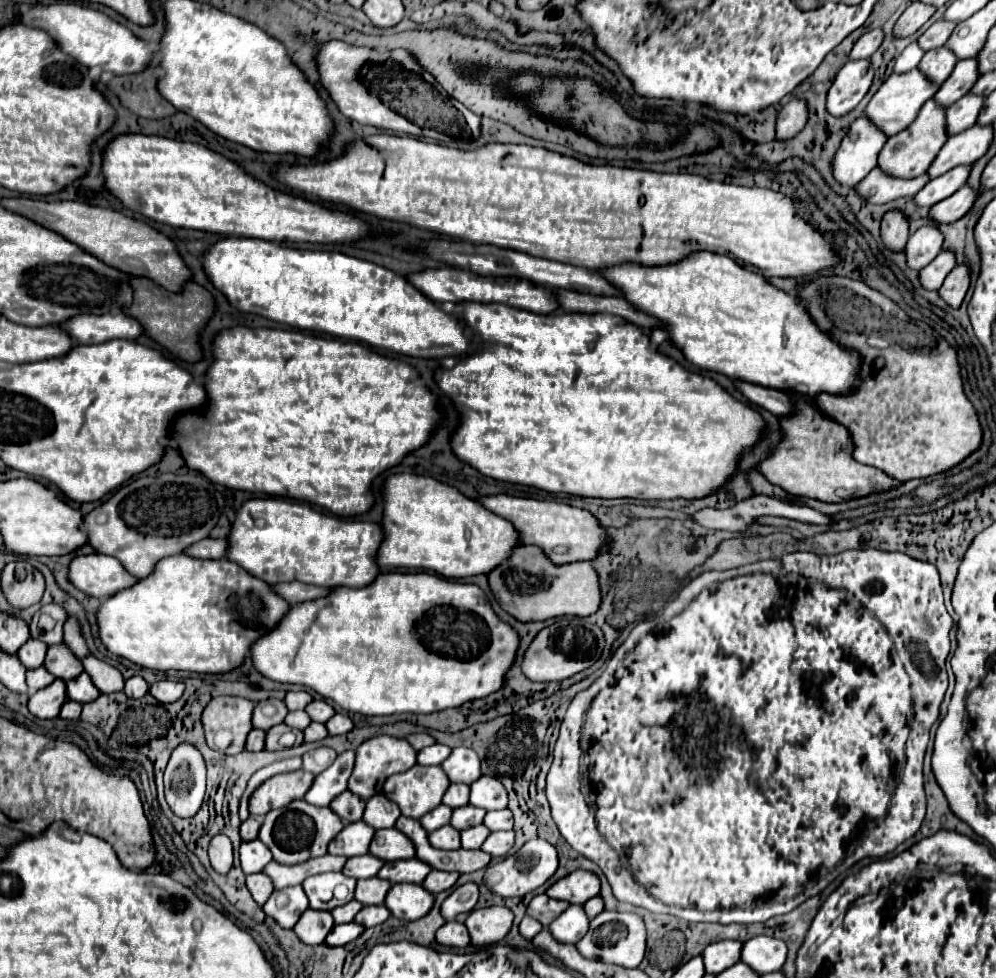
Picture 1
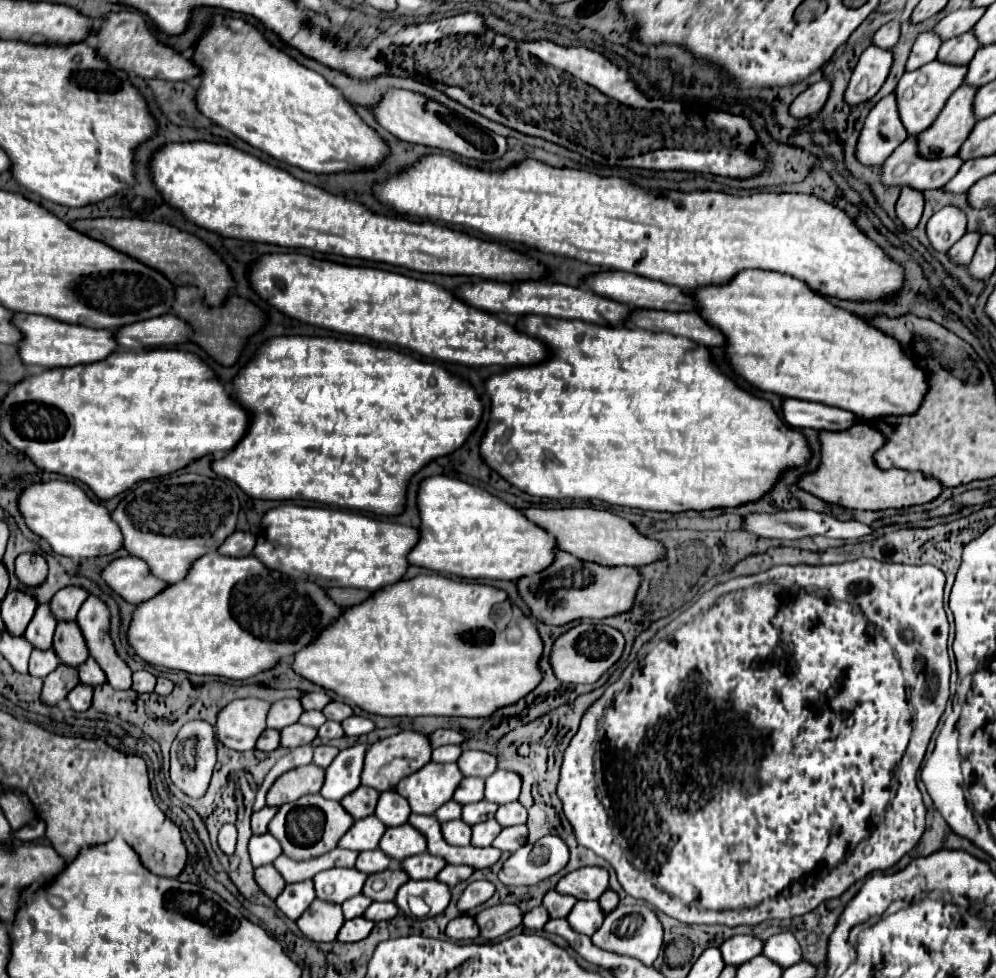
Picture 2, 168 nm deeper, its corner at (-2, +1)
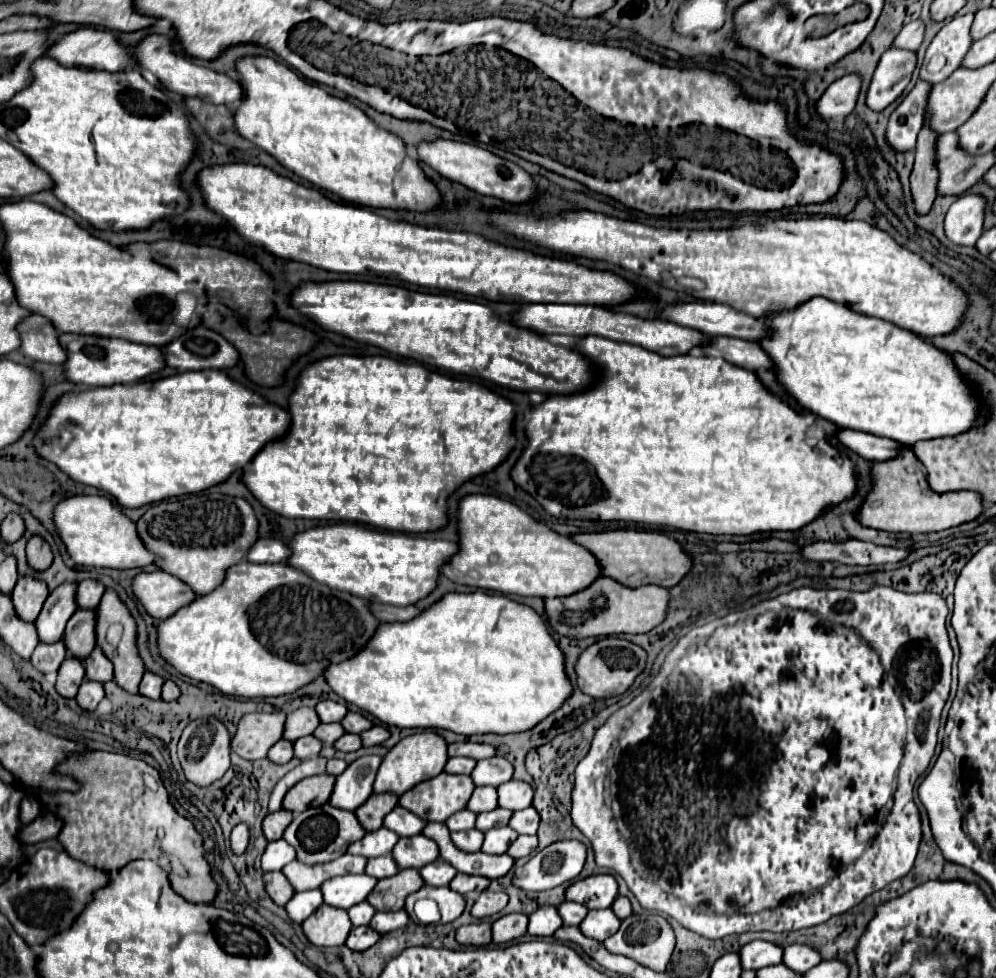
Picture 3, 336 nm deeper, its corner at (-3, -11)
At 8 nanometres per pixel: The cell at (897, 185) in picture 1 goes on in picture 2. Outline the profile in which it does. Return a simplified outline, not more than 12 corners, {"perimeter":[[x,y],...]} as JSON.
{"perimeter":[[909,136],[883,162],[883,186],[941,188],[963,160],[925,160]]}

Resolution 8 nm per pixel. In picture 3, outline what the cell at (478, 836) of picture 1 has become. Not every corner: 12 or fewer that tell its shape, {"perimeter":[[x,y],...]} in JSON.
{"perimeter":[[510,826],[486,832],[482,850],[504,854],[518,832]]}

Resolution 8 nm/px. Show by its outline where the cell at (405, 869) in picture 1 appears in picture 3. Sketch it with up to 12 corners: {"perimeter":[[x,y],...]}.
{"perimeter":[[438,858],[420,874],[428,886],[448,886],[458,870]]}

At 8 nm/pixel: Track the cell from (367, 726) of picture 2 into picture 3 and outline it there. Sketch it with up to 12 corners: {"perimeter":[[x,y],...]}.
{"perimeter":[[386,726],[362,732],[364,746],[376,746],[388,740]]}

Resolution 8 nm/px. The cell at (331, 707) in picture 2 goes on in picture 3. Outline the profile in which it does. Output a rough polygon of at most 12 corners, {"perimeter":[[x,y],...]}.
{"perimeter":[[348,712],[342,720],[344,730],[352,734],[374,726],[366,716]]}

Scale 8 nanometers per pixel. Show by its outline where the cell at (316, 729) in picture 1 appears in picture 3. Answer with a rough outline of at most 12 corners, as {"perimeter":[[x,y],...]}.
{"perimeter":[[344,734],[336,744],[336,750],[354,752],[362,748],[358,734]]}

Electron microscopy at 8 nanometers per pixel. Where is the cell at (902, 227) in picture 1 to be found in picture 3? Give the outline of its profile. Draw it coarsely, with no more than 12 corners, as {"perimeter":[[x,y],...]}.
{"perimeter":[[922,126],[916,164],[910,176],[914,206],[920,214],[938,196],[938,134]]}

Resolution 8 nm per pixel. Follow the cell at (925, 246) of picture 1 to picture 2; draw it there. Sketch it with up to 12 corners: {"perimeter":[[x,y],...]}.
{"perimeter":[[945,206],[927,222],[927,238],[947,252],[965,234],[965,214]]}

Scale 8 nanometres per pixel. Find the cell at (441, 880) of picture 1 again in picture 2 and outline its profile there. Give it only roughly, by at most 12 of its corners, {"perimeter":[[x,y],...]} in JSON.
{"perimeter":[[445,866],[437,880],[453,888],[473,874],[469,866]]}

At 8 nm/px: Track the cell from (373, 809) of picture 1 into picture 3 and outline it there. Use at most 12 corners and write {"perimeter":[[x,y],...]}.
{"perimeter":[[396,806],[384,826],[398,836],[416,836],[424,830],[410,810]]}

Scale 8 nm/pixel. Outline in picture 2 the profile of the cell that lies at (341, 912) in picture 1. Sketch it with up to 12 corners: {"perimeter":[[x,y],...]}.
{"perimeter":[[363,894],[343,902],[345,920],[363,916],[373,900]]}

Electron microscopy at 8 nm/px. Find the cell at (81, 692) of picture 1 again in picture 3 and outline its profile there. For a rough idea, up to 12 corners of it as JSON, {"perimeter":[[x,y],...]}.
{"perimeter":[[102,648],[84,660],[86,678],[108,682],[114,678],[112,662]]}

